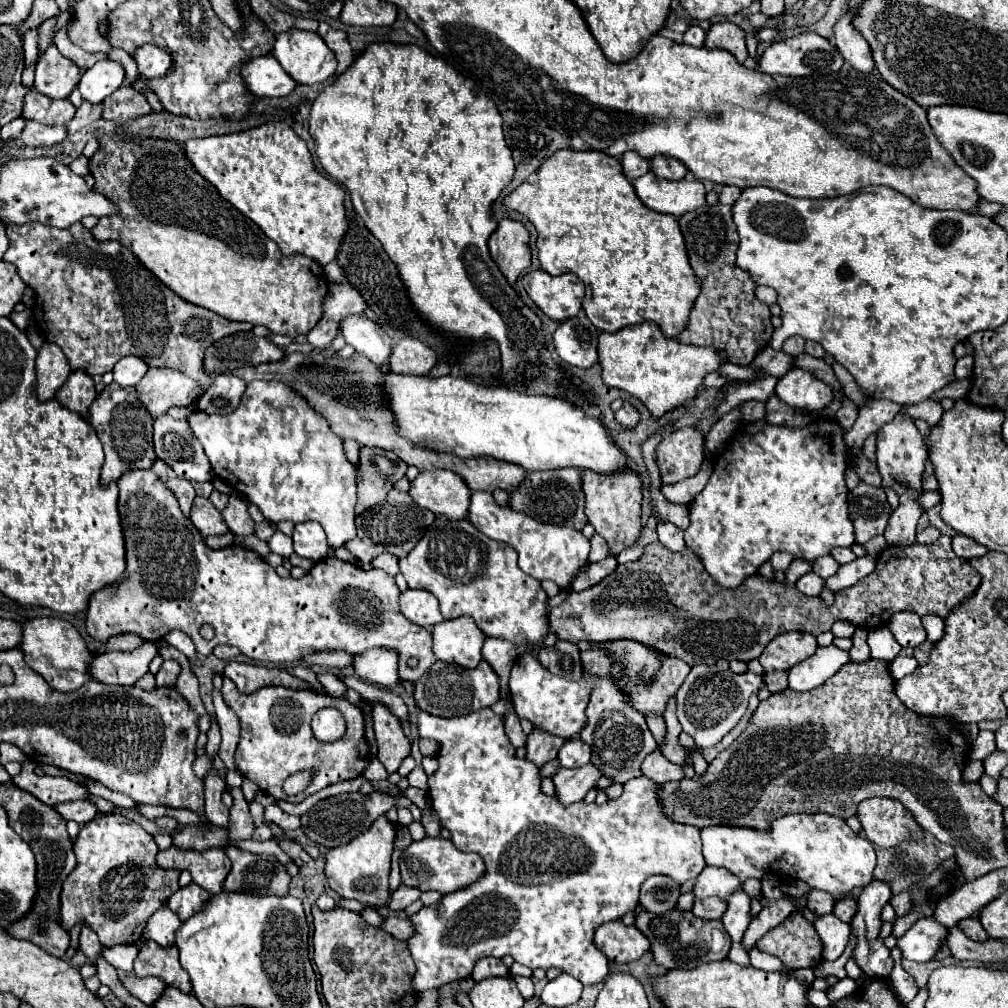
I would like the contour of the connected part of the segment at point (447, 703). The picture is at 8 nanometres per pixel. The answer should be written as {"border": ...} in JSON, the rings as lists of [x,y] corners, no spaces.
{"border":[[[484,659],[474,669],[466,669],[456,663],[436,661],[432,669],[428,669],[428,673],[424,673],[424,677],[414,683],[414,699],[420,709],[436,717],[460,717],[494,705],[500,699],[500,687],[496,671],[490,669]]]}

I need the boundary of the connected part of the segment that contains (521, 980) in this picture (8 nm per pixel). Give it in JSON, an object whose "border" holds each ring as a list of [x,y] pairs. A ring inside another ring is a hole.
{"border":[[[514,977],[514,981],[518,983],[518,989],[520,989],[520,993],[522,993],[522,997],[526,1001],[534,997],[534,983],[532,983],[532,979],[528,979],[528,977]]]}

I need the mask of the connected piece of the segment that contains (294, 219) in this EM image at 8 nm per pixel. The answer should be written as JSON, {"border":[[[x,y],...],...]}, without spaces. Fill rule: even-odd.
{"border":[[[268,121],[266,125],[242,133],[186,141],[184,151],[188,159],[194,163],[196,171],[204,179],[208,179],[228,203],[232,203],[240,213],[250,217],[280,247],[284,255],[302,253],[320,263],[322,267],[336,259],[340,241],[348,231],[344,189],[342,185],[328,181],[324,175],[316,171],[306,143],[298,135],[294,135],[294,131],[286,123]]]}

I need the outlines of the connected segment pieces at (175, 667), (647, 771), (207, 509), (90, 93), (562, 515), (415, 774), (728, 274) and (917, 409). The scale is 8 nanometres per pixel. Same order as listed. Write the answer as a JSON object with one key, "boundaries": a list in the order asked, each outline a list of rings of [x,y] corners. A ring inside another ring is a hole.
{"boundaries":[[[[170,659],[170,661],[164,661],[160,671],[156,673],[156,687],[172,687],[176,683],[180,675],[180,663]]],[[[656,749],[654,753],[650,753],[644,763],[642,763],[642,773],[644,777],[648,777],[650,781],[654,783],[666,783],[666,781],[680,781],[684,777],[684,771],[682,767],[670,763],[662,753],[660,749]]],[[[196,497],[194,499],[190,519],[204,537],[228,533],[228,527],[224,525],[224,519],[222,519],[222,513],[206,497]]],[[[104,59],[104,61],[98,61],[94,67],[86,69],[86,73],[78,83],[78,89],[86,101],[102,103],[122,83],[124,83],[122,65],[116,61]]],[[[556,469],[556,473],[530,473],[526,481],[510,493],[510,507],[532,515],[542,523],[558,523],[574,529],[582,529],[588,523],[584,513],[584,491],[582,473],[578,469]]],[[[418,765],[410,775],[408,775],[408,781],[412,787],[422,787],[422,789],[428,789],[428,775],[424,773],[424,769]]],[[[716,203],[684,213],[684,217],[680,217],[680,229],[686,239],[690,265],[702,279],[702,291],[692,307],[688,327],[680,333],[678,341],[716,347],[726,353],[730,363],[750,365],[754,355],[770,343],[774,327],[770,323],[772,315],[768,305],[754,295],[756,283],[750,279],[750,273],[736,265],[738,233],[732,221],[732,207]]],[[[930,399],[922,401],[920,405],[912,405],[908,409],[902,407],[902,411],[908,413],[908,417],[912,417],[912,419],[924,419],[928,423],[928,427],[936,427],[938,421],[942,419],[942,413],[944,413],[940,403],[938,401],[930,401]]]]}

